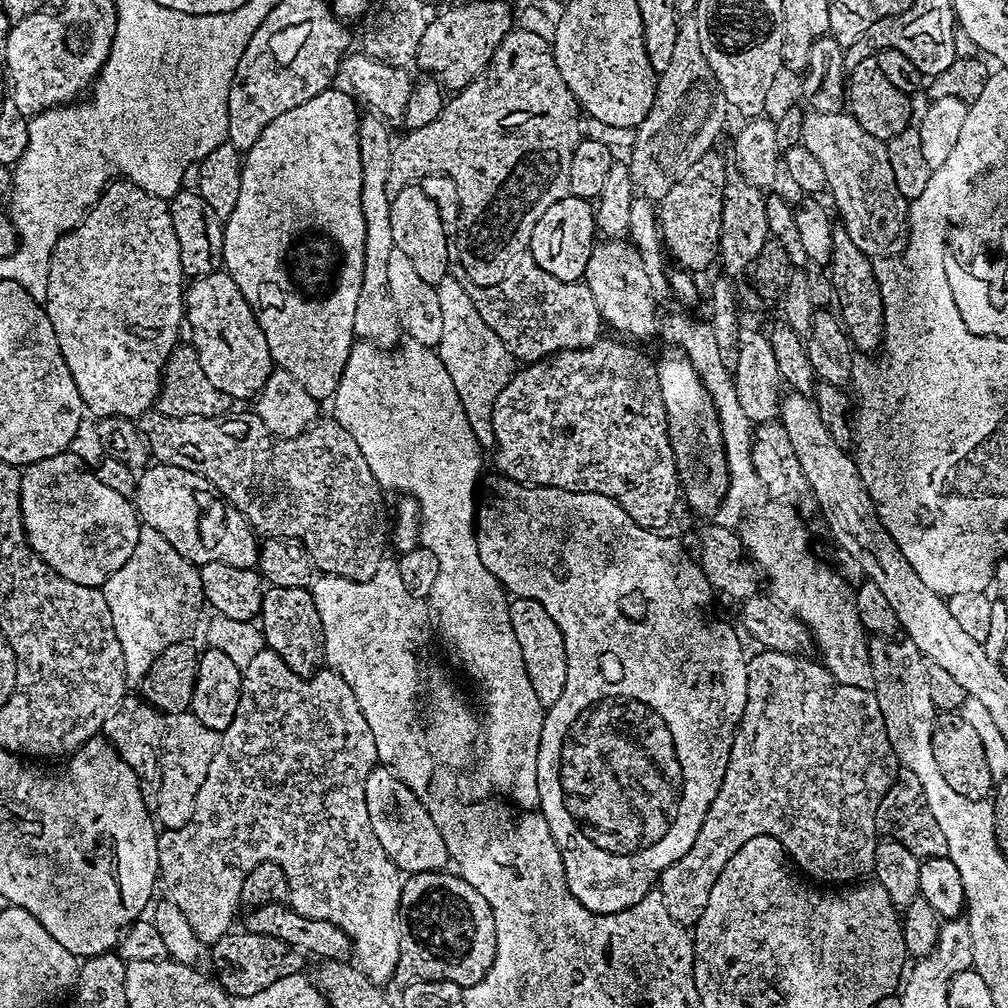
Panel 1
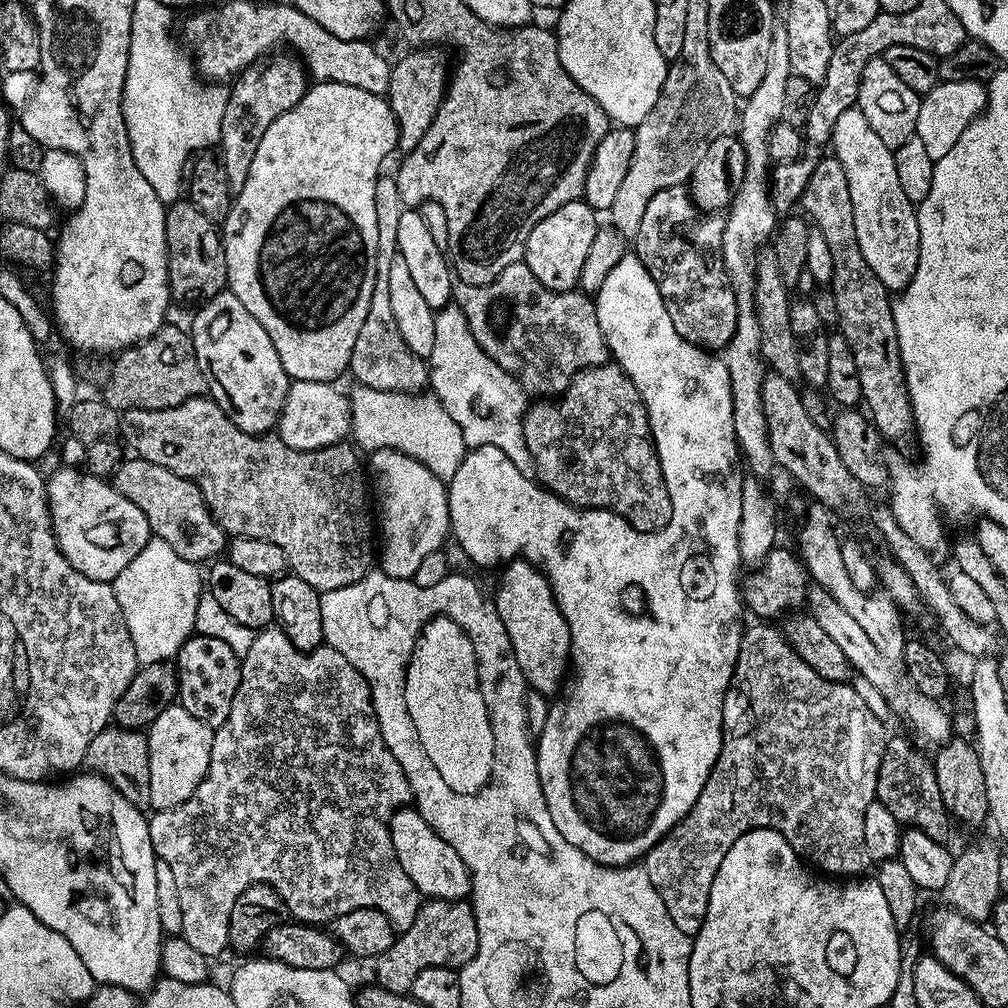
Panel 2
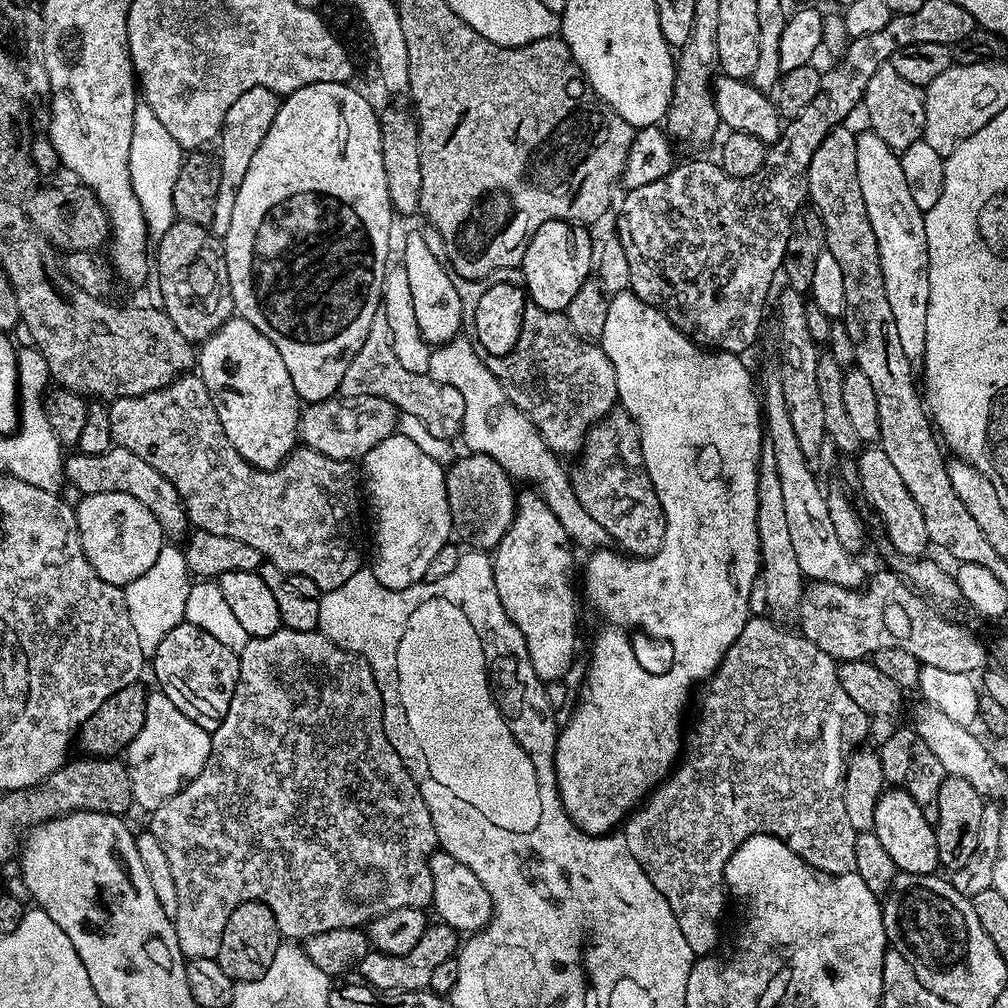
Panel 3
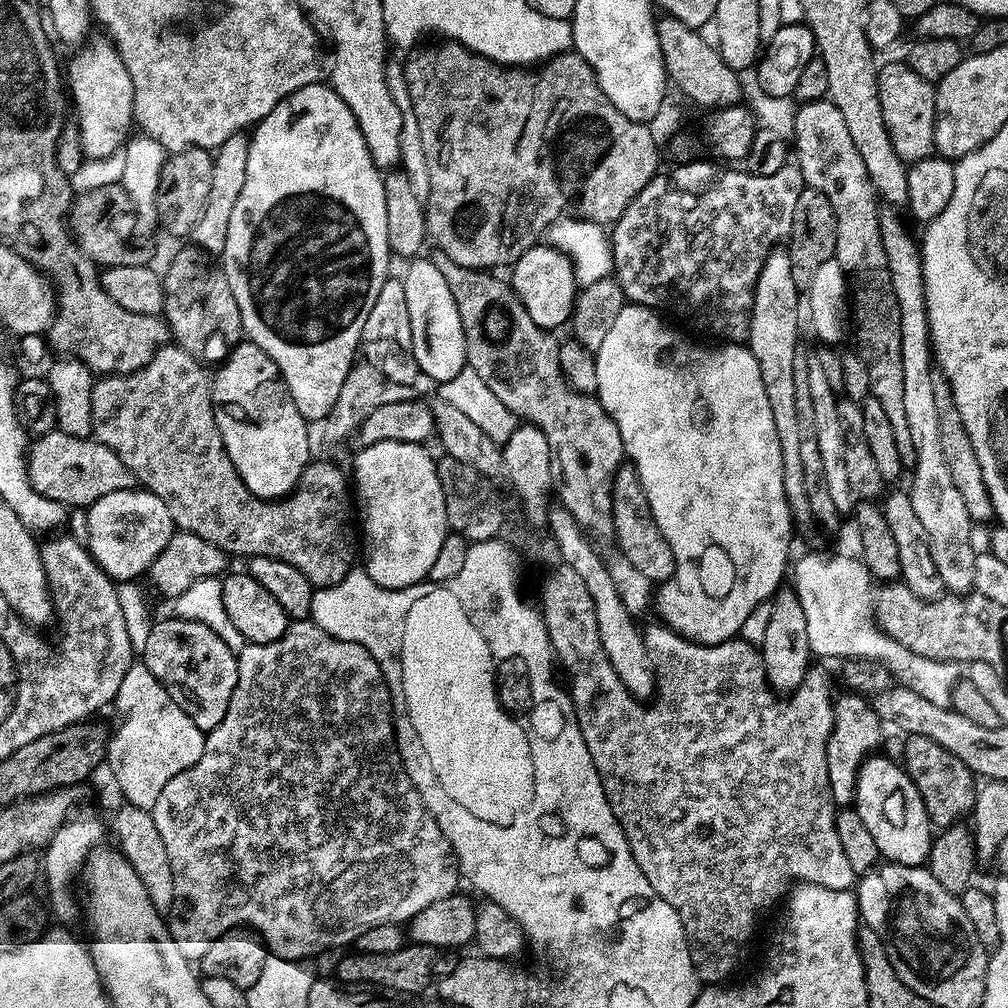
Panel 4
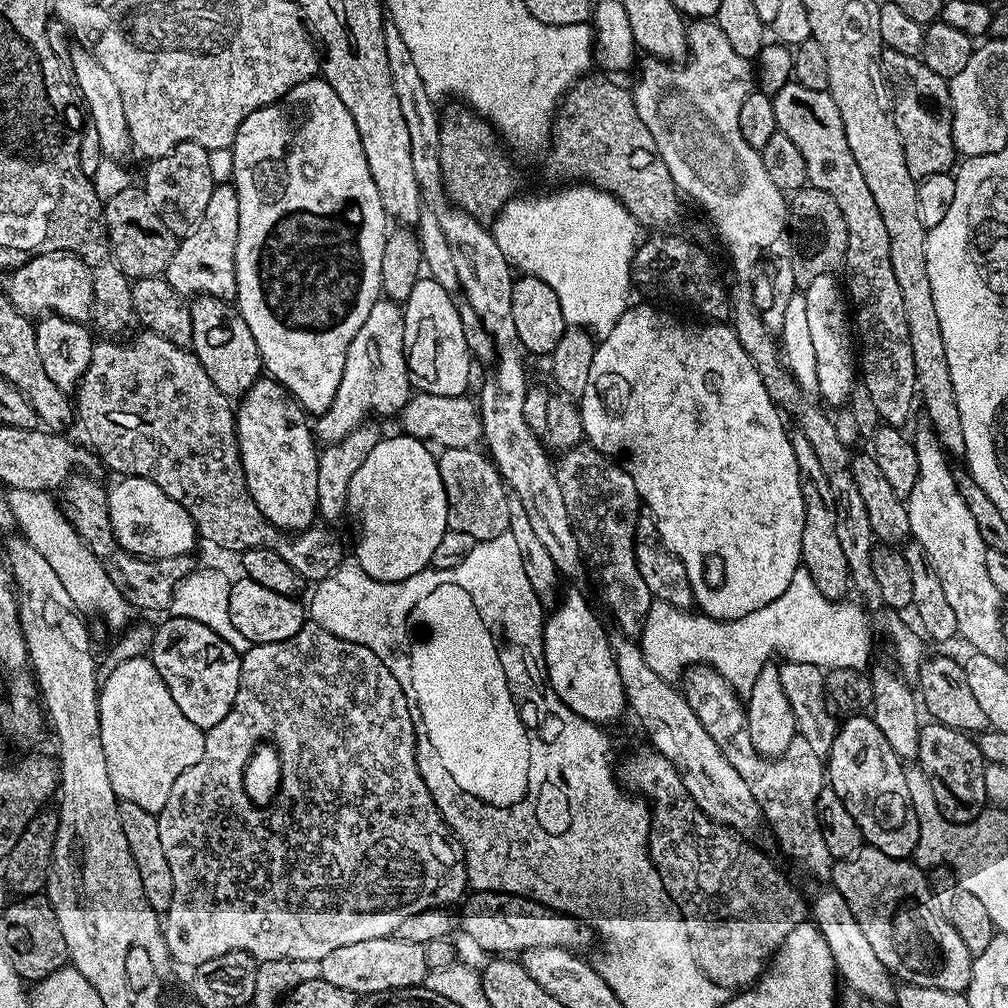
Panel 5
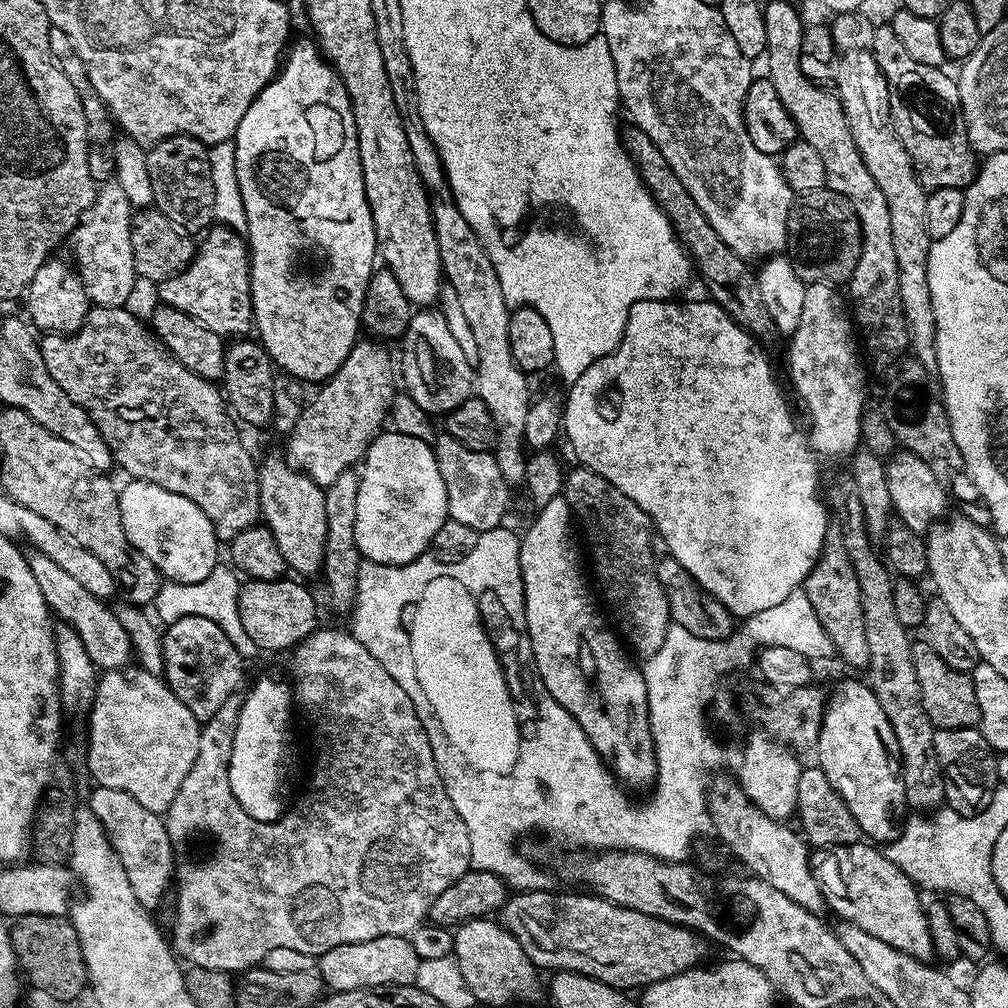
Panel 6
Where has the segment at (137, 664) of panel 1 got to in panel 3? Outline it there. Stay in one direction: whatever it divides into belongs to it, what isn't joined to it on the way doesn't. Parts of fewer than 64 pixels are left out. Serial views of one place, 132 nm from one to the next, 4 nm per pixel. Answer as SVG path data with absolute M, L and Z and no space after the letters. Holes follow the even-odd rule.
M166 544L159 552L156 562L141 578L128 584L124 590L127 613L137 633L138 646L146 658L156 652L159 642L174 626L183 623L186 597L192 585L192 576L188 571L183 551L177 546Z

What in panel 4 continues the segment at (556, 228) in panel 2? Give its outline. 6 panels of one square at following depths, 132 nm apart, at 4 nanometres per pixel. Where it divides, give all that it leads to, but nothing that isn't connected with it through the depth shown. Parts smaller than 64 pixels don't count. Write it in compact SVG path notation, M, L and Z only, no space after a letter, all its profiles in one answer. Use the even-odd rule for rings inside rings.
M537 242L527 248L516 263L511 265L510 283L516 292L516 297L526 306L526 314L534 318L539 328L557 330L569 323L572 318L572 307L576 304L578 285L576 272L572 268L572 261L565 253L559 252L544 242Z

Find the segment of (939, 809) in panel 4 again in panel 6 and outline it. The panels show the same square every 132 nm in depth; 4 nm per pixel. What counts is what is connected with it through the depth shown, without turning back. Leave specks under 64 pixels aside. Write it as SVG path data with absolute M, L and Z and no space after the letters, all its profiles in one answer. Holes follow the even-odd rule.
M936 728L934 750L938 750L938 762L944 771L944 798L947 807L960 816L977 816L986 806L998 787L996 757L990 742L974 728Z

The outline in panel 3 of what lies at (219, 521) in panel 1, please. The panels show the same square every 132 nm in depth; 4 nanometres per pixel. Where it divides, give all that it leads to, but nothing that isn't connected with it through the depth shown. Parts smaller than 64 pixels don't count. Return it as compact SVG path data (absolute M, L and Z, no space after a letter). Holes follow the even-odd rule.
M112 447L102 454L86 454L77 451L76 456L70 455L63 461L64 479L68 484L72 483L77 488L77 493L89 496L90 494L130 494L130 498L138 498L154 518L158 518L158 526L162 526L165 537L183 537L189 531L188 515L184 509L182 498L154 466L142 462L138 454L130 454L125 448ZM185 531L185 532L184 532ZM184 532L184 533L183 533Z

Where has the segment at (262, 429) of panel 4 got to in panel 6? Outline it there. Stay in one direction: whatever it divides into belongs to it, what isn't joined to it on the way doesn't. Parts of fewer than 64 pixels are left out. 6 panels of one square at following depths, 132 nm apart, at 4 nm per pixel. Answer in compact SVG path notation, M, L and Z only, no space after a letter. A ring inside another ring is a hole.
M283 455L268 456L259 465L260 473L260 515L263 523L274 534L278 542L278 550L282 553L285 569L292 568L297 577L321 575L324 567L324 551L326 550L326 498L324 489L314 483L304 472L293 468Z

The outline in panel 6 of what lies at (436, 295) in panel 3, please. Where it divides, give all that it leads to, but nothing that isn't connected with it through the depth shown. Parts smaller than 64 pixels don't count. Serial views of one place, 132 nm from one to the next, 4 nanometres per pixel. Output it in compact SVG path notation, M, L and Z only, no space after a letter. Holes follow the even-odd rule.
M416 310L412 313L412 321L410 326L402 337L402 345L404 344L404 353L401 354L400 360L398 356L398 364L404 367L404 380L402 376L402 384L406 389L406 393L429 414L447 414L455 410L458 406L462 406L462 402L466 402L474 392L474 366L470 362L466 362L466 354L462 354L462 349L458 346L458 341L450 335L450 326L446 326L446 318L439 310Z

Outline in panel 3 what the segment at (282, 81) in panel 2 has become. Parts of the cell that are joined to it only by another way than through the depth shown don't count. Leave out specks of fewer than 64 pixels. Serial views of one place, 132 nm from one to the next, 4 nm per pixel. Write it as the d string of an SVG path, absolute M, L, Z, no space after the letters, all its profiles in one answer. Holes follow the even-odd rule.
M254 86L231 104L230 110L226 110L218 137L220 181L218 198L214 201L214 218L210 225L212 231L221 238L230 230L230 218L234 218L234 202L238 202L242 178L246 178L246 170L250 170L250 162L254 154L258 154L258 146L262 146L262 138L266 138L266 130L270 130L279 109L280 100L277 93L262 86Z

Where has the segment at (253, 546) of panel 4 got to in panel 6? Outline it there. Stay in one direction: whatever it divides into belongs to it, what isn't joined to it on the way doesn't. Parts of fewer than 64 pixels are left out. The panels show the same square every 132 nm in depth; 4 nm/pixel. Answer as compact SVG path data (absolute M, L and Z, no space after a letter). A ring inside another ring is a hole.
M92 306L88 309L88 316L84 320L83 326L77 332L45 335L40 340L40 353L46 362L46 370L50 370L50 378L54 378L54 382L58 382L58 386L62 386L62 390L66 390L69 398L78 406L82 406L82 410L86 410L86 414L92 419L94 426L98 426L98 434L102 434L106 446L110 446L115 467L117 469L120 467L125 472L125 477L154 482L154 486L162 486L162 490L170 490L170 494L182 494L182 498L190 498L190 502L194 502L194 506L198 506L198 510L202 510L202 514L206 514L206 518L210 518L210 526L214 526L217 541L231 542L238 534L242 534L242 530L246 530L251 524L257 523L261 519L260 473L257 461L252 461L247 446L240 441L239 430L241 431L241 429L238 427L221 389L213 381L198 378L198 374L186 370L186 366L182 366L182 362L175 360L172 353L149 331L145 321L143 324L134 313L128 311L127 307L98 308Z

